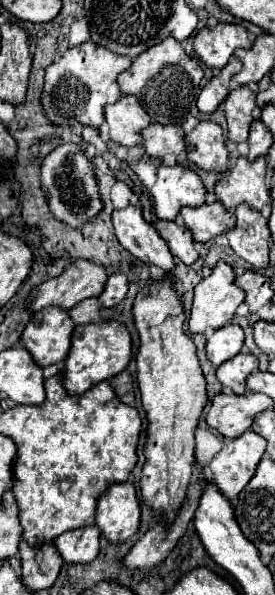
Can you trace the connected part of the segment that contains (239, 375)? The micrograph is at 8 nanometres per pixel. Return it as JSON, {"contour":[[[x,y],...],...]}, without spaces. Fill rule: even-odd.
{"contour":[[[238,353],[216,369],[218,381],[236,395],[246,393],[246,377],[258,369],[258,359],[252,353]]]}

